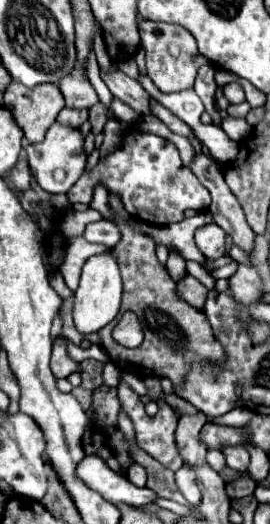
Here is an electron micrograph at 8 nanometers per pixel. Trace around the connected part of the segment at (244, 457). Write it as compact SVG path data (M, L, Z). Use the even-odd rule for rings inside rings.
M236 445L236 447L228 447L228 449L222 449L222 453L226 455L226 463L230 469L248 469L250 465L250 455L248 451L242 447L242 445Z

